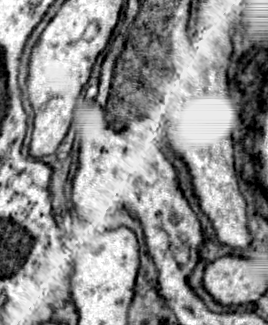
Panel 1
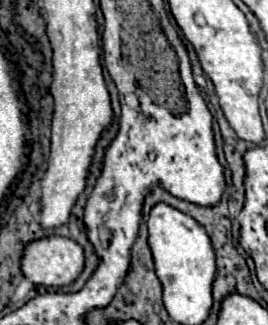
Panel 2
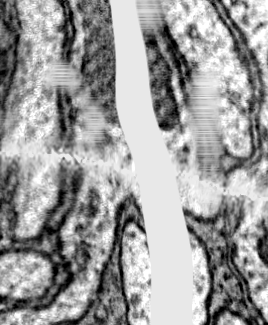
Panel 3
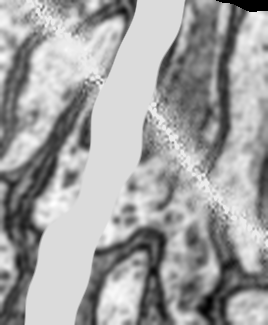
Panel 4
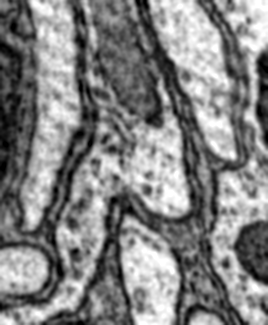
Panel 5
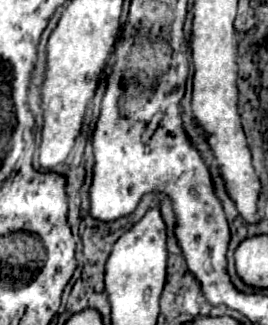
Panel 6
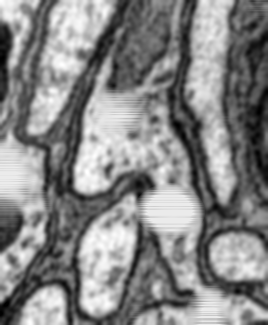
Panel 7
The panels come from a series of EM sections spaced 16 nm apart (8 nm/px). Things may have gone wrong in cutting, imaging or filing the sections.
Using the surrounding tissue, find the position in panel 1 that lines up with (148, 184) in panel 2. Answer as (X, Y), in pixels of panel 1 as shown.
(136, 205)

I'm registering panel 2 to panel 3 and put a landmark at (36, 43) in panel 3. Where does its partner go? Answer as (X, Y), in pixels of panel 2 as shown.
(67, 30)

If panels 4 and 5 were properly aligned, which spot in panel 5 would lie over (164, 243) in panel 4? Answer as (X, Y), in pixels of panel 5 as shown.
(111, 209)

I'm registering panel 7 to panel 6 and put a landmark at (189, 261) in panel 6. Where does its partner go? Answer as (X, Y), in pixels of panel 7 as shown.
(159, 249)

